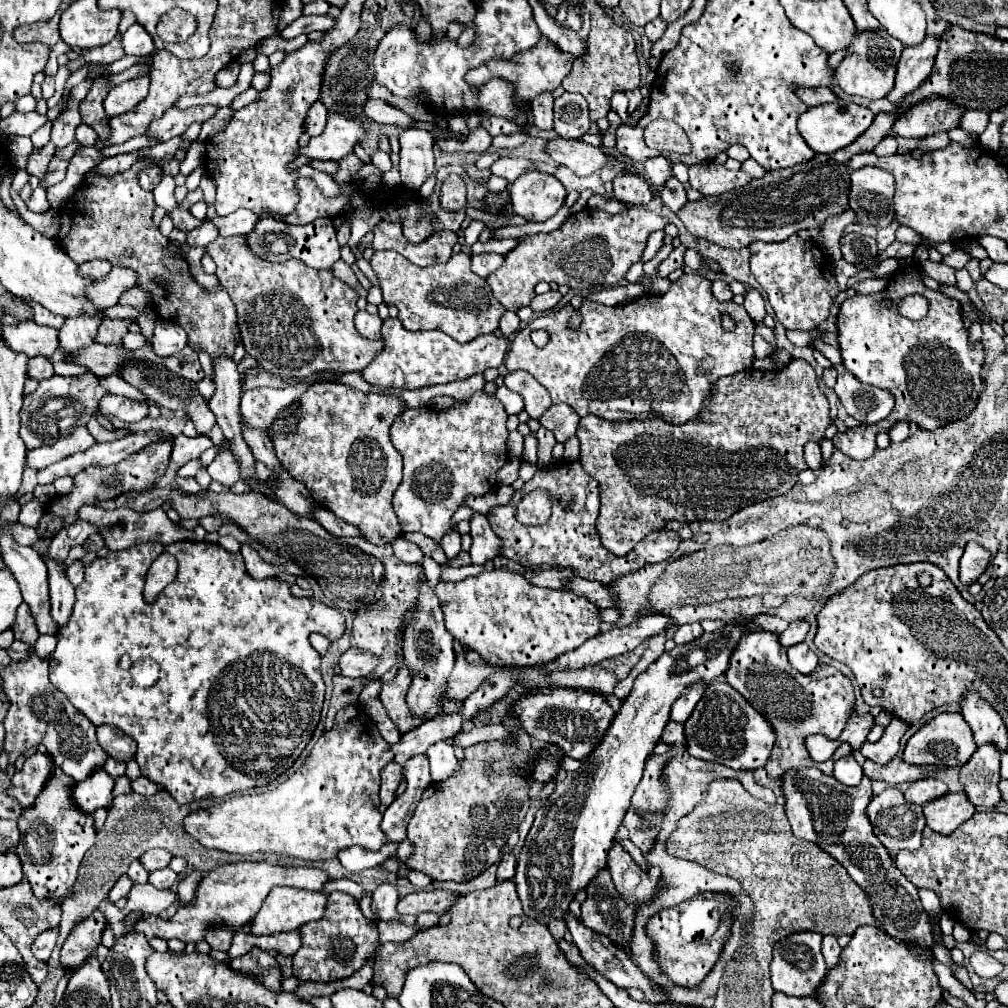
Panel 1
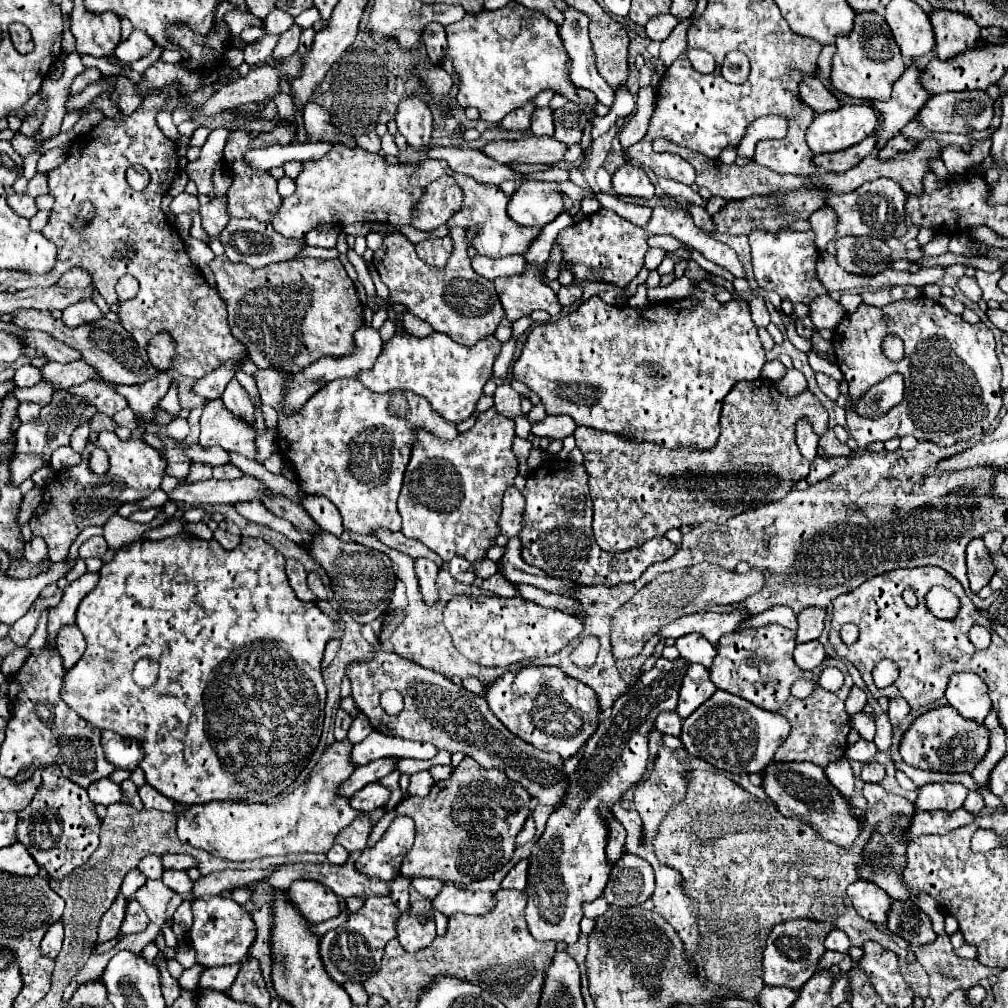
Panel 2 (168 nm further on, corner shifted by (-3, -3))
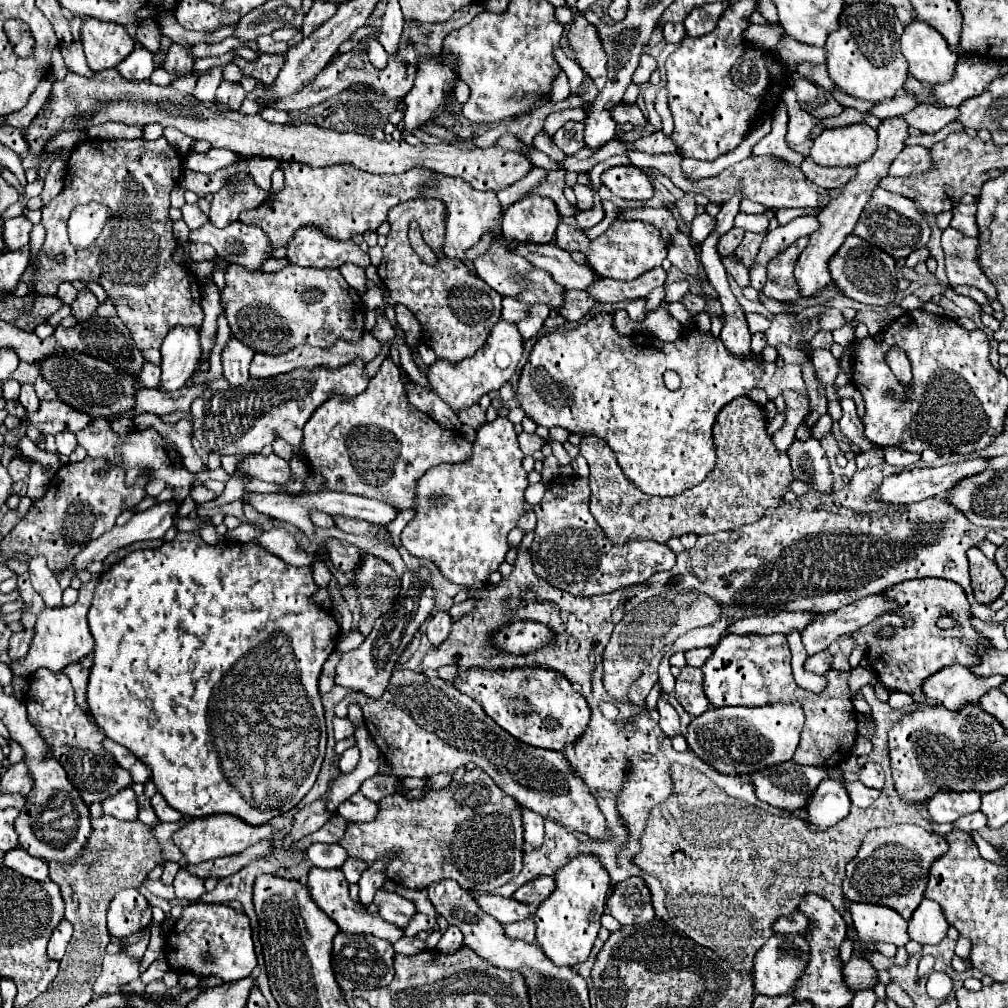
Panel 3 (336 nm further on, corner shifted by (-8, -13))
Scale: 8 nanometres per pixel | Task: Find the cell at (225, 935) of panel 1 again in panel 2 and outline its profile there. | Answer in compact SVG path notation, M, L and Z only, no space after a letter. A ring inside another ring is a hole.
M200 897L192 901L194 923L190 929L190 945L196 951L196 961L202 967L218 967L240 963L256 937L252 915L228 897Z

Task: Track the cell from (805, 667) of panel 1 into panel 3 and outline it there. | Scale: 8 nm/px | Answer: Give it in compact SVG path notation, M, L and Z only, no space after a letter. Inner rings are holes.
M825 649L825 651L821 651L821 653L813 655L813 657L807 657L807 661L805 661L805 671L811 671L811 673L815 673L815 675L825 675L825 673L831 669L831 661L833 661L833 657L831 657L831 653Z

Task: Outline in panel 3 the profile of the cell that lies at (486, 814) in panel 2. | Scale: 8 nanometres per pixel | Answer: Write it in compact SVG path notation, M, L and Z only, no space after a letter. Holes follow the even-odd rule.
M475 767L467 771L459 783L451 783L441 791L431 791L423 799L407 801L403 795L395 793L379 801L379 815L375 821L369 823L349 823L349 831L345 839L339 843L349 857L363 859L367 865L381 855L395 853L395 859L389 865L389 879L409 887L409 889L425 889L437 879L453 879L465 891L475 893L489 893L521 871L521 857L523 857L523 819L521 819L521 805L505 795L485 771Z

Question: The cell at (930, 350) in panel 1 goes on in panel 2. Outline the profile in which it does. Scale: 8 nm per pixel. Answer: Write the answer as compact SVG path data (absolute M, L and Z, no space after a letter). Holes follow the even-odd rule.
M916 297L912 301L896 301L886 307L870 307L860 305L856 313L848 313L840 325L834 331L832 337L834 355L838 361L838 367L844 373L844 379L850 387L850 399L860 399L872 385L882 381L884 377L892 373L902 373L906 381L906 393L902 403L892 407L882 417L858 417L852 409L846 411L848 421L848 433L856 439L860 449L866 449L866 445L874 441L888 441L892 437L904 437L912 435L918 441L932 441L936 445L954 445L960 439L970 439L974 435L982 435L990 429L992 421L996 419L1000 407L1002 407L1002 371L1000 361L994 353L994 341L992 333L984 327L984 323L970 325L960 315L954 315L946 311L940 303ZM886 333L894 333L904 341L904 359L894 363L882 355L882 339Z

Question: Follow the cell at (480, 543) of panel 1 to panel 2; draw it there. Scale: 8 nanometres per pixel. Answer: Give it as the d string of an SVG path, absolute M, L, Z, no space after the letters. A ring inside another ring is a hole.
M510 537L508 545L506 545L506 553L500 559L500 563L504 565L504 577L508 581L512 581L512 583L528 583L528 585L534 585L534 587L538 587L542 591L548 591L548 593L570 593L576 587L572 581L548 577L542 569L526 565L520 551L522 551L520 539Z

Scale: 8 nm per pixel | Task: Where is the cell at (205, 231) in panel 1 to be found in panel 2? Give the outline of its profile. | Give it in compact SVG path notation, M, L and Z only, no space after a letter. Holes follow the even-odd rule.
M224 195L214 197L210 203L202 205L200 215L202 215L202 227L206 229L206 233L210 237L218 237L230 219L228 211L224 209Z

